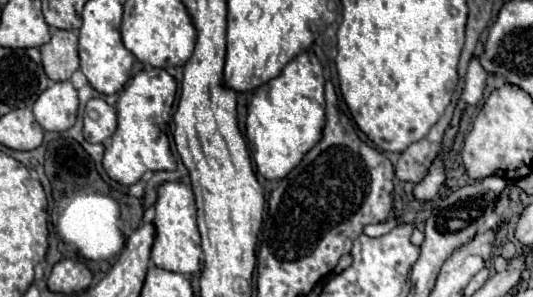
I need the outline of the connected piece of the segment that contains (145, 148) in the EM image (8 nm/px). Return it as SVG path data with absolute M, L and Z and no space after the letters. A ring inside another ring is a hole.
M144 69L132 77L132 81L122 89L116 101L118 129L112 135L110 145L104 151L104 169L106 173L122 183L134 185L142 179L146 171L174 171L176 159L172 157L166 125L168 113L172 111L177 93L177 82L164 69Z

